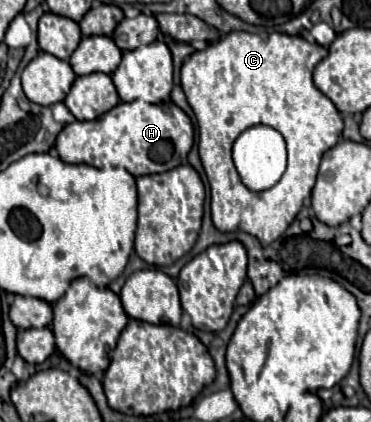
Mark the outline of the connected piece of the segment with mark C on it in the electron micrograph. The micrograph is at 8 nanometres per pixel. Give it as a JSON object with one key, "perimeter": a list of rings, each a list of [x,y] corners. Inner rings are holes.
{"perimeter":[[[233,31],[225,39],[211,43],[205,51],[195,51],[181,67],[181,87],[187,95],[189,105],[193,107],[199,123],[199,155],[203,161],[203,169],[207,173],[207,181],[211,187],[211,215],[213,225],[219,231],[245,231],[255,235],[261,245],[273,243],[297,217],[303,207],[303,201],[311,195],[315,185],[315,177],[319,171],[319,163],[323,153],[333,147],[343,131],[343,119],[337,107],[313,85],[313,69],[315,65],[327,57],[327,49],[309,43],[303,37],[283,35],[273,32],[267,39],[247,31]],[[253,125],[269,125],[277,129],[287,141],[287,171],[283,179],[273,187],[261,193],[261,199],[249,199],[249,189],[239,183],[239,175],[231,161],[231,145],[241,131]]]}

